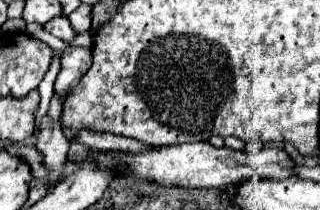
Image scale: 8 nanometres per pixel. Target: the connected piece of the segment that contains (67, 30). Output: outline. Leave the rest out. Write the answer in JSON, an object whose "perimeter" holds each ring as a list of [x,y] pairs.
{"perimeter":[[[66,16],[50,20],[48,24],[44,24],[44,30],[50,32],[52,36],[64,40],[64,42],[72,42],[76,38],[76,30],[72,28],[72,24],[70,24],[70,20]]]}

